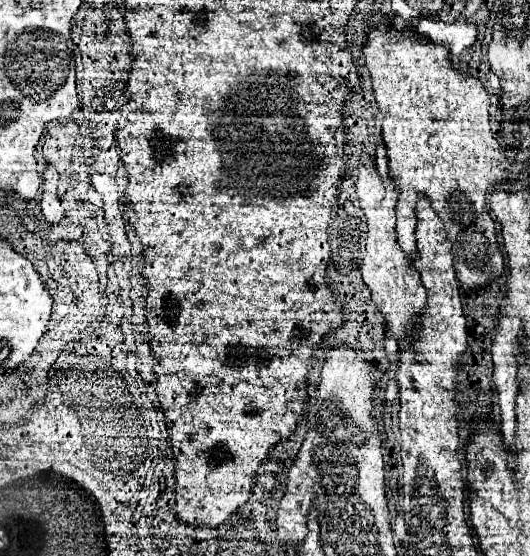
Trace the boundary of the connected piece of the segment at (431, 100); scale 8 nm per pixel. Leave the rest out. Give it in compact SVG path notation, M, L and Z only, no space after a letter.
M388 17L386 25L384 21L378 21L378 31L370 31L370 35L362 35L360 29L352 31L350 47L360 49L366 57L366 67L370 67L370 87L378 111L382 113L382 137L388 149L390 175L394 175L394 183L400 187L396 205L398 245L410 259L418 257L414 239L414 199L418 195L426 195L432 201L436 215L440 215L444 221L450 243L454 243L454 269L462 287L482 287L490 279L500 277L504 271L504 259L502 251L498 249L496 227L490 223L490 213L486 211L486 193L490 193L494 187L500 187L500 183L506 185L506 175L510 169L506 153L494 139L490 125L489 107L496 107L494 89L498 89L498 77L490 67L488 53L480 61L480 73L478 65L458 67L454 63L454 53L438 51L438 45L420 37L420 29L394 29L394 17L390 17L390 27Z

